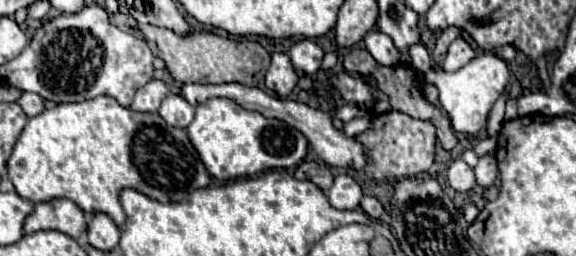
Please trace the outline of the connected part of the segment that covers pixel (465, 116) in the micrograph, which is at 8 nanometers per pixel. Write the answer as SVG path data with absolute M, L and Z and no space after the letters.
M480 54L456 72L444 72L444 70L430 68L426 74L426 80L436 84L436 88L440 90L440 104L448 112L452 128L456 132L466 132L466 134L478 134L480 130L486 128L490 108L504 92L508 78L510 78L508 66L496 54Z

